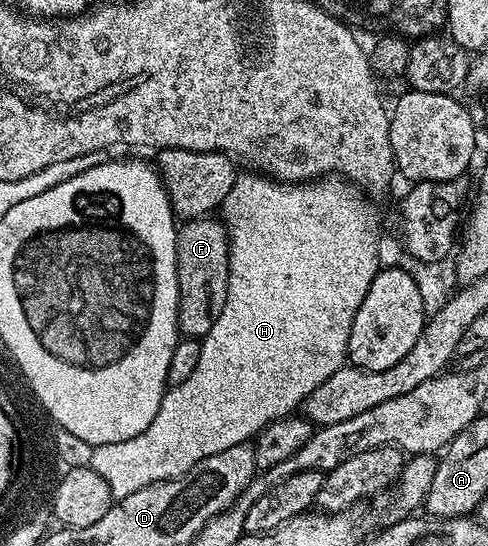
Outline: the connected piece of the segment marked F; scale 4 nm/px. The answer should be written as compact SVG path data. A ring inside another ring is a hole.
M215 216L193 217L185 220L176 231L176 270L180 284L178 323L180 332L188 339L203 339L218 323L226 303L230 263L228 239L230 230L223 220Z

